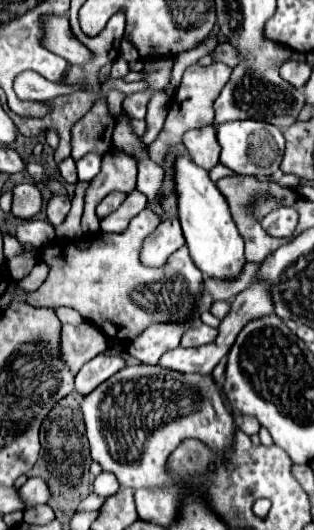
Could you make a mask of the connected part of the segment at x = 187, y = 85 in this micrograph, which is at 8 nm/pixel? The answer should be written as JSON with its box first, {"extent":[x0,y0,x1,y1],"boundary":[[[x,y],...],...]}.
{"extent":[147,62,231,166],"boundary":[[[215,62],[215,64],[211,64],[211,66],[191,64],[191,66],[185,70],[181,84],[179,84],[177,92],[175,92],[173,98],[171,98],[171,108],[169,108],[165,126],[163,126],[159,138],[147,148],[149,158],[151,158],[155,164],[159,164],[159,166],[165,164],[165,156],[167,156],[167,152],[169,152],[169,146],[171,146],[171,144],[179,144],[181,138],[183,138],[183,134],[185,134],[187,130],[213,124],[213,118],[215,118],[213,102],[215,102],[215,98],[219,96],[221,88],[227,84],[229,76],[231,76],[231,68],[229,68],[227,64],[221,64],[221,62]]]}

